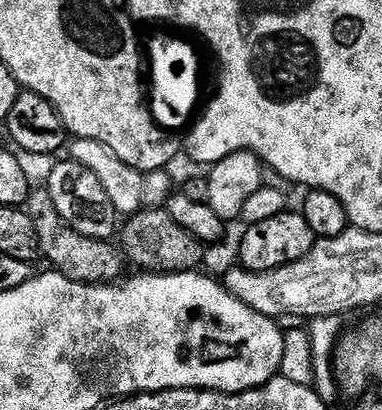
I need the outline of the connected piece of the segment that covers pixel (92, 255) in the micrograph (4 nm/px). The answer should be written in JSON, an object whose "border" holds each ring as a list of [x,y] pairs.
{"border":[[[44,189],[33,190],[26,203],[27,213],[34,221],[34,227],[38,229],[41,252],[52,262],[49,264],[66,278],[79,283],[116,283],[125,274],[123,271],[126,259],[121,248],[117,244],[115,247],[115,242],[107,239],[93,239],[75,226],[68,227],[56,206],[57,200]]]}

